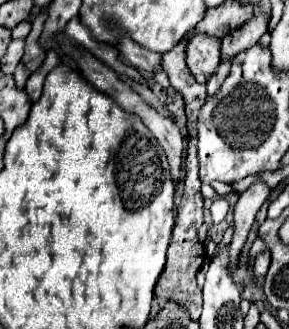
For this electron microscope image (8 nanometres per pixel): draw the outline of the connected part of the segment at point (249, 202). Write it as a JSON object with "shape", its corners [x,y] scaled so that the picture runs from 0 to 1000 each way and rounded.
{"shape":[[[896,529],[882,553],[841,590],[827,590],[827,608],[813,620],[813,717],[799,729],[799,827],[820,809],[827,766],[855,729],[869,681],[882,675],[882,650],[896,644],[903,620],[924,608],[931,584],[938,571],[903,547],[903,529]]]}

